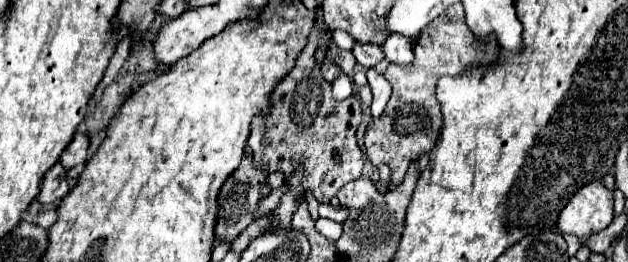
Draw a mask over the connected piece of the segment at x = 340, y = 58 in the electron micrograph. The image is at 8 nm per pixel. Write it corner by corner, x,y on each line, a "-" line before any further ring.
334,39
328,41
328,51
330,51
334,63
336,63
346,75
352,75
352,69
354,69
354,63
356,63
352,51
340,49
340,47
334,43

